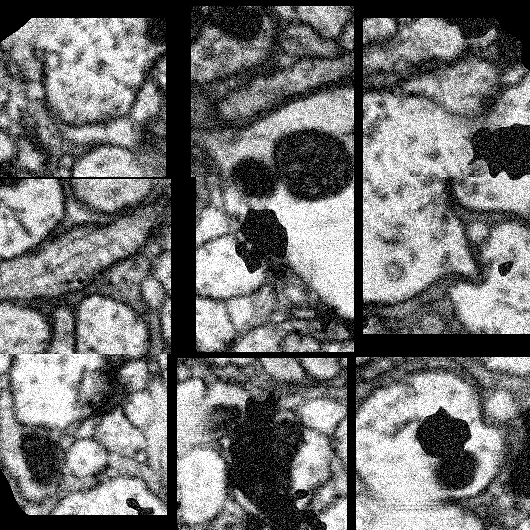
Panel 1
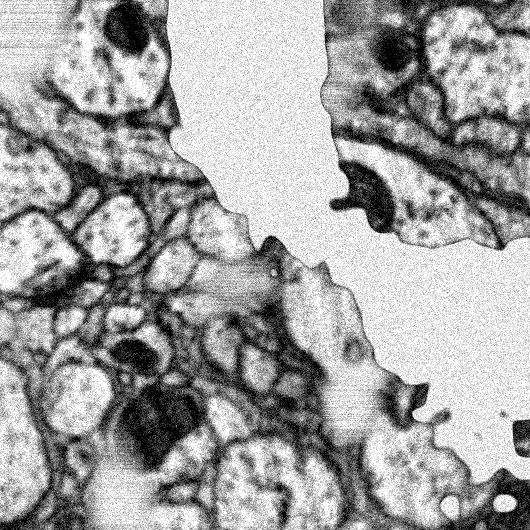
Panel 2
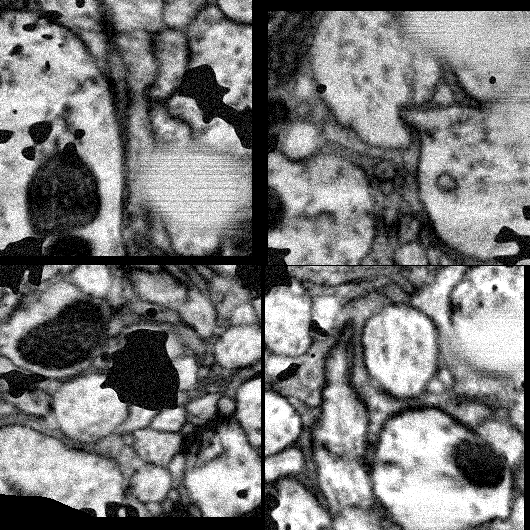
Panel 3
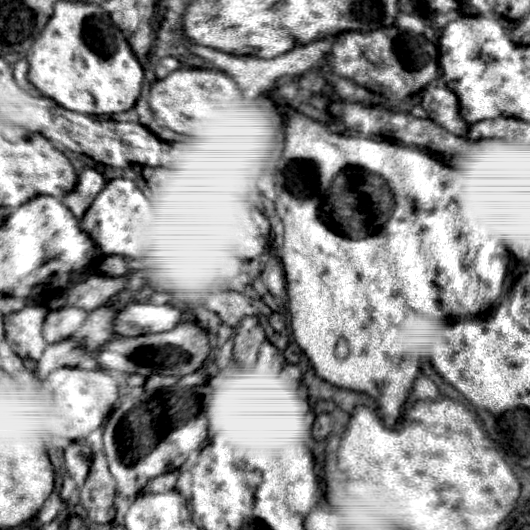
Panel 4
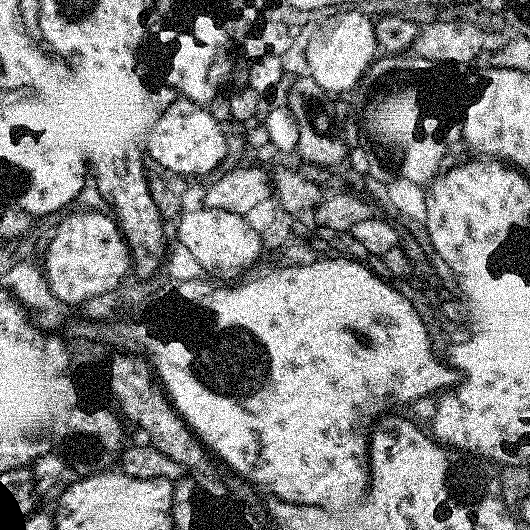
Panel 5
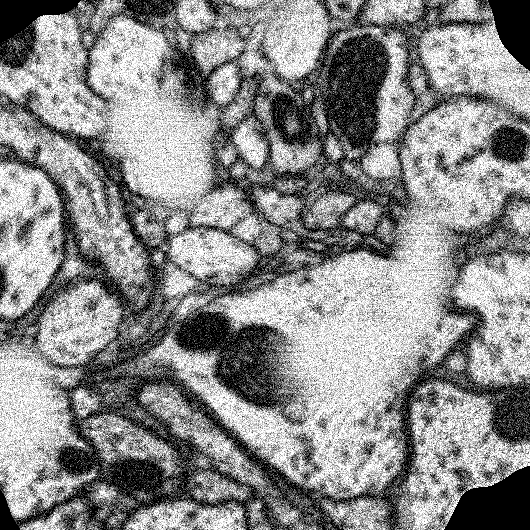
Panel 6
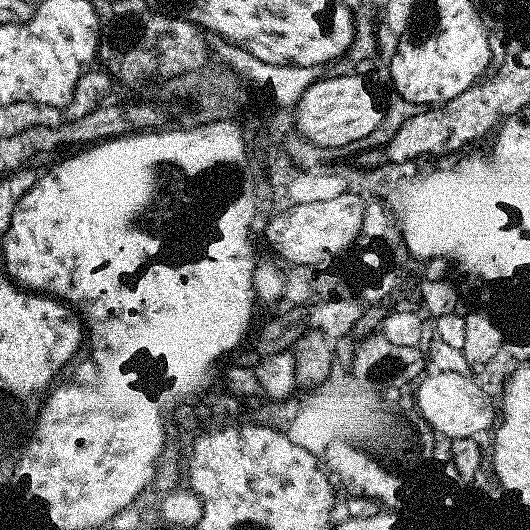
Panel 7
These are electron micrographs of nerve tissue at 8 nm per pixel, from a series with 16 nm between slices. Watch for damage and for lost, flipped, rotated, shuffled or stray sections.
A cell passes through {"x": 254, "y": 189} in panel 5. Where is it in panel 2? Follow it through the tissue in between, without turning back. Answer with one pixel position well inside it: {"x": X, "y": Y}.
{"x": 169, "y": 269}

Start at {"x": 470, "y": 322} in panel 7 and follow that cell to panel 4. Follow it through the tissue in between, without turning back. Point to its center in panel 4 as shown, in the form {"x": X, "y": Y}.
{"x": 22, "y": 328}

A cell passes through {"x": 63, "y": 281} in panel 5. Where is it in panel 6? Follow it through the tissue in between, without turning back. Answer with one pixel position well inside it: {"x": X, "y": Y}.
{"x": 77, "y": 329}

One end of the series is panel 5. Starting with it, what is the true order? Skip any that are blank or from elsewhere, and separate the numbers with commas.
5, 6, 1, 2, 4, 3, 7

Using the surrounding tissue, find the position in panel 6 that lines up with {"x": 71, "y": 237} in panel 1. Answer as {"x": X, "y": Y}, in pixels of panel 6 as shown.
{"x": 83, "y": 233}

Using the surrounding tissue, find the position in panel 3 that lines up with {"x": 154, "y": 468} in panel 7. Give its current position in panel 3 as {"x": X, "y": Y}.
{"x": 346, "y": 125}

